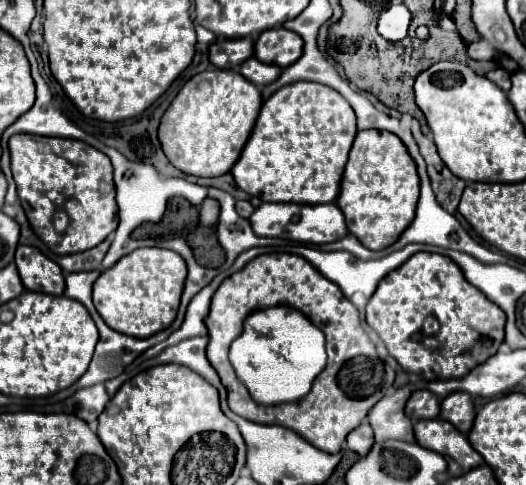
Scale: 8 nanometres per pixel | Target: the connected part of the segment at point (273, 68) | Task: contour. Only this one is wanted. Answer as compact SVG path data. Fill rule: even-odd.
M255 56L247 58L243 64L241 64L241 74L257 84L257 86L265 86L269 82L273 82L279 74L281 74L281 68L277 64L263 64L261 60L257 60Z

